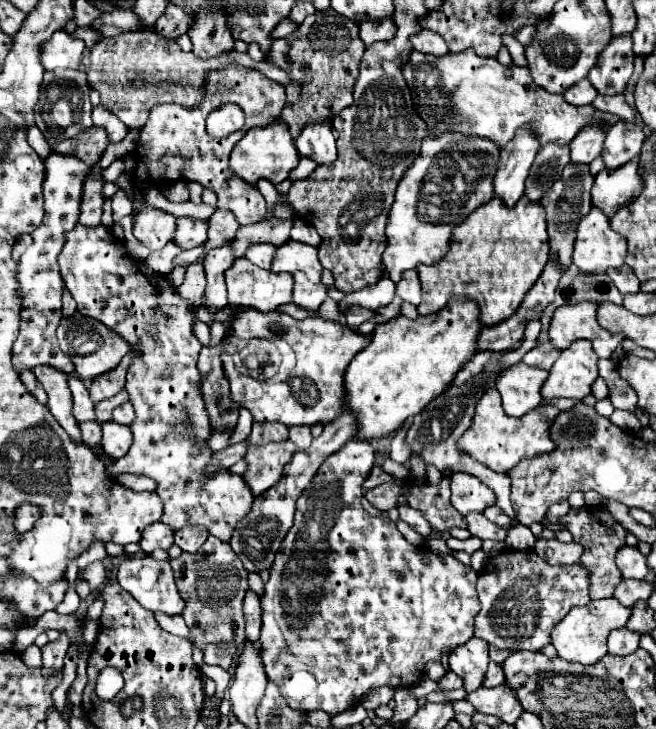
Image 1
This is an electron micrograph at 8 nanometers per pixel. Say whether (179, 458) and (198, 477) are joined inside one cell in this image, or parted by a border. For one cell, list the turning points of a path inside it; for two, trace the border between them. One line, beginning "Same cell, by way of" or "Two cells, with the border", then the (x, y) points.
Same cell, by way of (186, 471)

